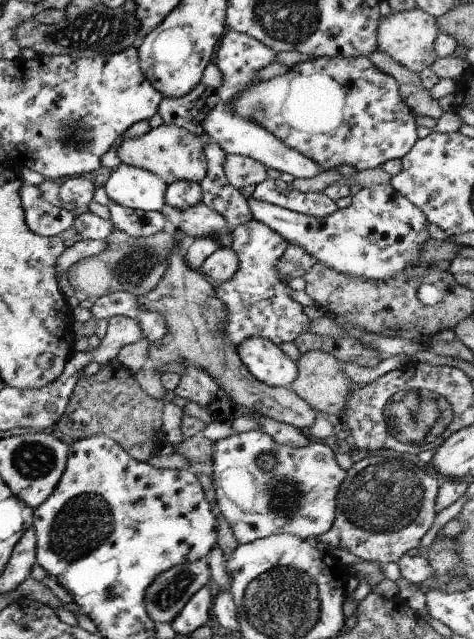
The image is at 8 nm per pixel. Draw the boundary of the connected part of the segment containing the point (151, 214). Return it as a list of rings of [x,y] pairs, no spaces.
[[[112,200],[106,202],[113,226],[132,238],[152,236],[167,229],[160,211],[130,210]]]

